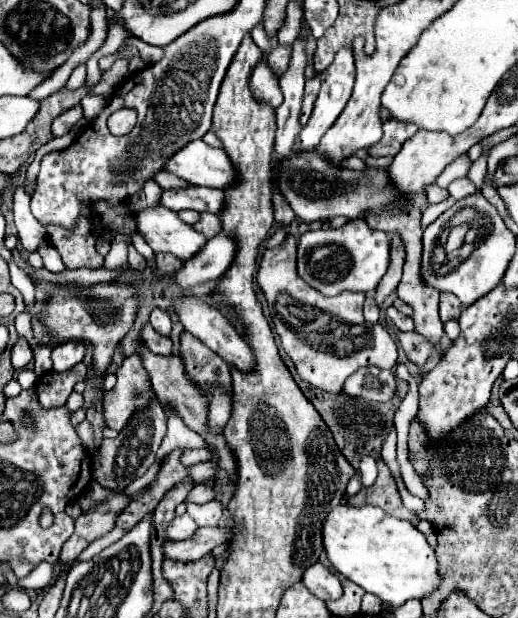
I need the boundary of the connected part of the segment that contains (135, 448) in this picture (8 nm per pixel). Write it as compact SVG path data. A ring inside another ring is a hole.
M153 393L149 405L137 409L115 439L103 439L99 451L93 455L93 479L103 487L121 491L133 479L143 477L147 469L155 463L155 453L165 433L167 433L167 413L161 407L157 395Z

